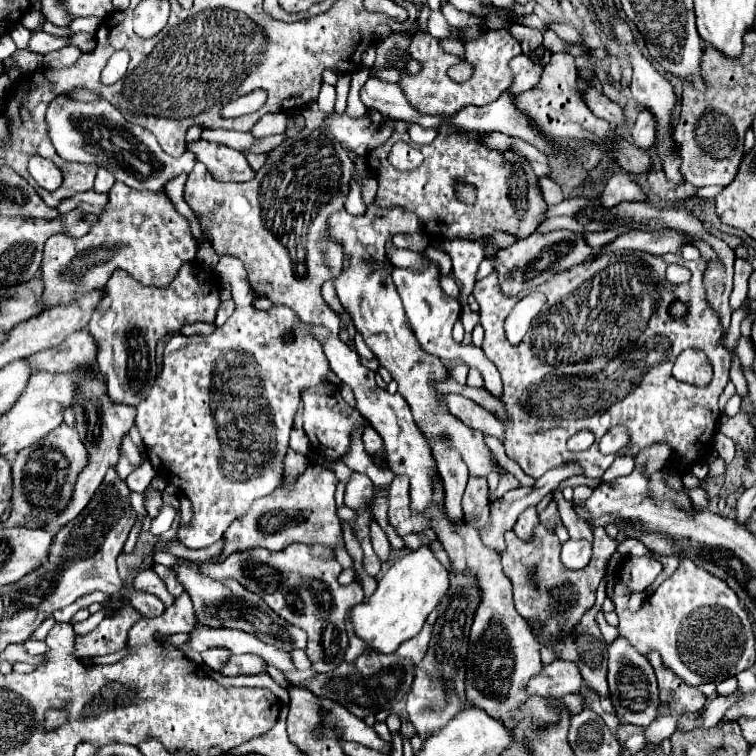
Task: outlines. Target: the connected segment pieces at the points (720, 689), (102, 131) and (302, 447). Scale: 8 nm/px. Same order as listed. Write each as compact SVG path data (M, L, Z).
M729 677L717 685L716 692L718 696L729 696L737 689L737 687L737 679L735 677Z
M82 91L74 97L56 97L48 107L46 121L50 139L62 159L106 167L116 181L122 181L130 189L160 191L168 179L180 173L190 173L198 161L190 151L178 159L168 157L148 129L128 123L114 105L96 97L94 93L90 95L88 91Z
M293 428L290 435L290 448L307 455L311 449L310 442L302 429Z

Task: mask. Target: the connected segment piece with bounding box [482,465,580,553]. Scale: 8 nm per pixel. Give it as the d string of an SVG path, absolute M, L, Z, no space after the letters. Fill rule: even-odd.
M562 465L536 479L534 487L518 487L508 491L498 503L490 505L490 523L482 529L482 541L488 547L503 553L506 549L504 533L514 527L518 515L526 507L538 505L552 489L556 489L558 483L574 475L580 475L578 465ZM500 535L503 535L502 538Z

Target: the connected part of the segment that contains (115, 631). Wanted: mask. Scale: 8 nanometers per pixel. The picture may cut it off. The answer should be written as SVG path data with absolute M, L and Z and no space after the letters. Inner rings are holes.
M124 601L124 607L116 611L112 619L104 619L88 635L76 637L74 655L78 659L90 659L90 657L108 655L108 653L116 653L124 649L128 631L138 619L140 619L140 613L128 601Z

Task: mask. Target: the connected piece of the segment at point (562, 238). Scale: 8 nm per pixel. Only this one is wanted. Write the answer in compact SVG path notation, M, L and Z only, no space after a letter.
M534 231L530 237L502 249L494 259L484 259L478 267L476 281L492 272L496 272L500 277L502 293L510 295L510 297L516 297L528 285L542 285L546 279L550 279L550 275L560 273L560 271L564 271L572 265L578 265L578 263L586 261L592 253L594 251L592 251L592 247L588 245L588 241L582 233L574 233L574 231L540 233L540 231Z

